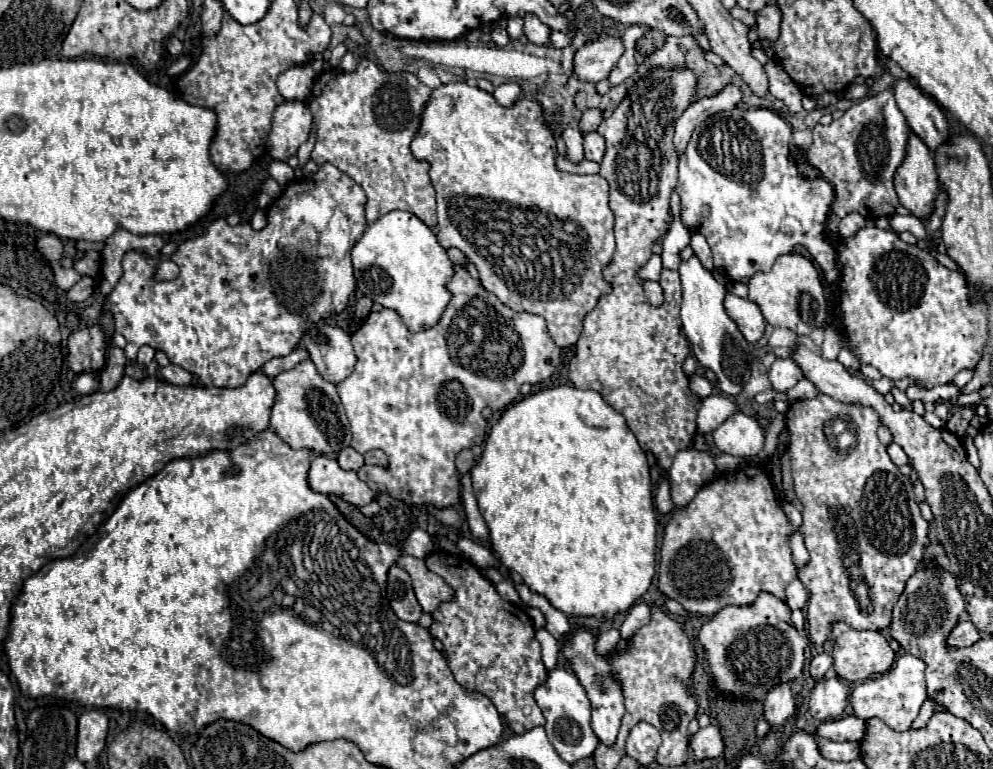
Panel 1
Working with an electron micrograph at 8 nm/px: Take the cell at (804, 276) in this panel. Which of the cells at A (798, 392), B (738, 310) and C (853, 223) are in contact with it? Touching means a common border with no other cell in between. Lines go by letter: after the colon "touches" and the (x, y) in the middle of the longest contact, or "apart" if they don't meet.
A: apart
B: touches (758, 308)
C: apart

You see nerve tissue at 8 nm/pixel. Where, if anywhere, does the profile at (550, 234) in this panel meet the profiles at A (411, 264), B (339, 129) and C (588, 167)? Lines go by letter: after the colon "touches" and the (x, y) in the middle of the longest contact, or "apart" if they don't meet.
A: touches (438, 243)
B: touches (425, 161)
C: touches (571, 172)

